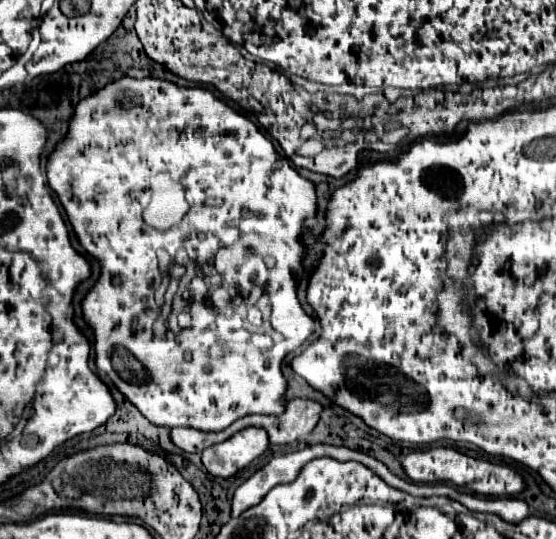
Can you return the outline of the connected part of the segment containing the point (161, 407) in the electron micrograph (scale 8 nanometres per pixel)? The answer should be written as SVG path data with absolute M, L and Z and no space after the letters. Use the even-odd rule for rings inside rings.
M125 76L77 104L69 134L49 156L47 178L81 246L91 256L97 256L101 264L101 276L83 300L83 316L95 334L97 370L101 376L107 376L149 422L167 428L191 426L203 432L219 432L243 416L281 414L285 410L287 382L281 374L281 360L287 352L299 348L313 332L313 318L301 308L295 288L303 272L299 234L303 232L303 224L315 218L315 188L291 168L287 158L275 152L271 140L265 138L247 116L229 108L207 88L183 88L165 80ZM189 136L197 136L197 144L195 140L191 142ZM159 172L189 178L195 218L205 214L209 220L211 216L209 236L211 240L215 238L213 250L205 250L205 254L209 254L203 262L205 268L195 268L195 278L187 286L193 306L189 314L181 318L181 334L169 330L165 338L153 334L153 322L157 320L153 294L163 280L155 254L159 248L159 232L143 222L143 210L149 202L149 178ZM247 248L253 248L253 254L247 254ZM267 256L275 260L271 270L265 266ZM207 276L211 278L211 290L205 302ZM265 282L269 282L267 290L271 290L273 300L271 316L267 318L263 318L257 308ZM217 290L221 290L225 306L217 304L215 296L211 298ZM207 312L223 312L225 324L231 322L229 328L221 328L221 332L215 332L211 338L211 332L205 332ZM215 342L221 348L211 350Z

